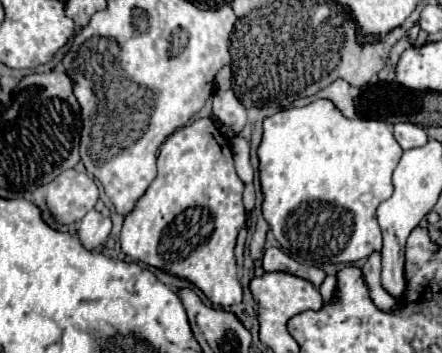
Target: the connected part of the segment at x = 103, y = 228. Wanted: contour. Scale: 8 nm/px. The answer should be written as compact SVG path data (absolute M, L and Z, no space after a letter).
M89 211L77 225L77 237L87 251L103 245L111 231L111 219L103 217L99 211Z

